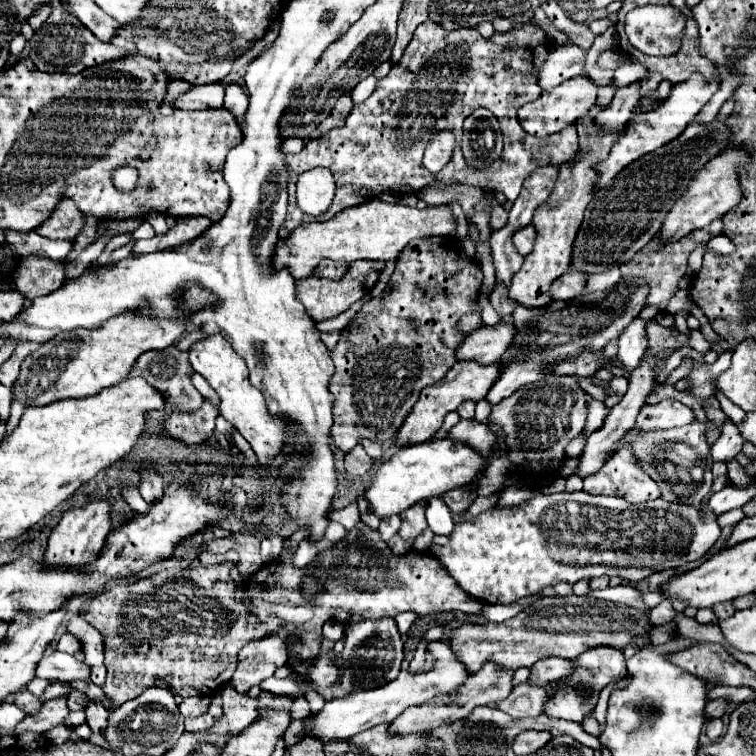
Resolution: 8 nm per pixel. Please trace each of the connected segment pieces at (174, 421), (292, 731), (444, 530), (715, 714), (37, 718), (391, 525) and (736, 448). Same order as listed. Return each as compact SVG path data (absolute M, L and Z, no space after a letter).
M204 398L204 404L194 412L172 414L162 420L162 434L168 438L186 438L186 444L204 444L212 438L220 410Z
M294 720L294 724L286 730L286 746L292 746L298 742L300 734L304 730L304 720Z
M432 498L426 504L426 518L428 518L428 526L432 528L434 534L438 536L450 536L454 522L452 522L452 514L448 510L448 506L442 502L442 498Z
M726 698L712 700L712 702L706 706L706 718L722 718L728 708L730 708L730 702L728 702Z
M54 700L54 702L46 702L42 704L42 708L34 714L34 716L26 716L16 728L14 728L14 738L18 738L24 732L36 732L42 734L46 730L52 730L54 726L62 724L64 718L68 716L68 706L66 700Z
M382 518L380 520L380 526L378 526L378 530L380 530L380 534L382 534L382 538L384 540L390 540L396 532L398 532L398 528L400 528L400 518Z
M728 420L726 422L726 430L722 430L720 438L712 446L712 458L720 460L720 462L730 462L742 450L742 444L744 444L742 436L738 434L736 426Z

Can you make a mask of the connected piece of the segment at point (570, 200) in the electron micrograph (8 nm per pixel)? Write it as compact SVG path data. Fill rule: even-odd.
M578 122L578 138L580 138L580 152L576 154L576 162L568 162L562 166L562 174L558 174L558 186L554 188L554 194L538 206L534 212L534 228L538 232L534 250L524 258L524 264L520 272L512 278L512 286L508 290L508 296L524 306L524 308L546 308L552 304L552 294L550 294L550 282L554 282L558 276L562 276L572 262L572 244L576 238L576 232L582 224L584 210L588 202L594 196L594 178L596 170L594 164L606 158L610 152L610 146L614 144L614 138L618 138L620 132L598 132L598 128L592 122Z

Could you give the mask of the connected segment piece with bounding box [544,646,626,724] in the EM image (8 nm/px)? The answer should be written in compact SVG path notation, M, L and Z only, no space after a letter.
M596 646L574 658L574 672L552 686L552 694L544 706L548 718L562 718L582 724L596 708L600 692L610 684L626 676L626 660L622 650L612 646Z

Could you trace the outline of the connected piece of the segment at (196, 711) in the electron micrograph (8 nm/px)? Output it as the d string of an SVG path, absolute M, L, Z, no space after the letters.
M192 696L192 698L184 698L180 704L180 712L186 718L196 718L202 716L210 706L210 698L208 696Z

